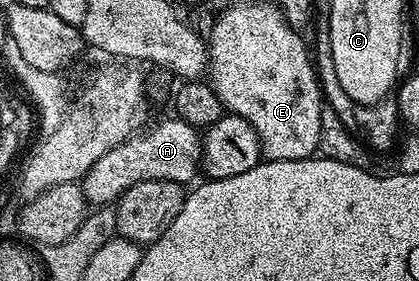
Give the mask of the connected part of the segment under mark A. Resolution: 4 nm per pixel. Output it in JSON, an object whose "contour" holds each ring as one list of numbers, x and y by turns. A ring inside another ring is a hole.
{"contour":[[170,118,170,120,162,121,161,124,154,125,149,132,143,132,129,136,127,140,114,146,114,150,106,150,106,154,102,154,102,158,98,158,98,162,94,162,94,166,90,166,90,170,82,181,84,199,89,205,111,205,122,193,130,190,130,186,143,180,169,180,188,186,197,179,197,177,195,178,196,172,198,176,202,168,202,136,194,125,188,125,177,118]]}

